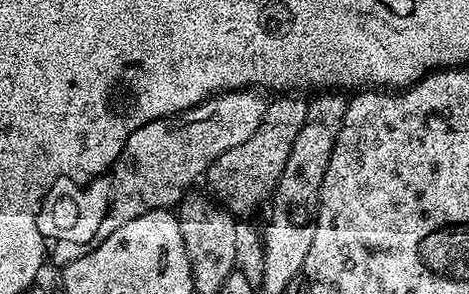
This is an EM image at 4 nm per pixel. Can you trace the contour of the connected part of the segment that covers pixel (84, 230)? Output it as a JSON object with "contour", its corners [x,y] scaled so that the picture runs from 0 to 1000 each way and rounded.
{"contour":[[[542,303],[486,306],[482,320],[463,320],[429,354],[388,374],[367,401],[337,401],[292,435],[292,449],[284,449],[284,463],[267,476],[267,503],[237,568],[232,599],[213,599],[183,626],[171,626],[158,605],[122,612],[122,626],[113,626],[113,639],[104,639],[100,656],[98,711],[126,714],[136,701],[139,711],[151,714],[162,701],[177,718],[171,721],[168,741],[141,741],[134,728],[119,735],[119,823],[111,820],[104,837],[107,888],[111,895],[117,888],[119,908],[126,912],[143,905],[156,884],[164,884],[164,871],[181,871],[181,857],[207,844],[215,816],[241,803],[241,789],[249,789],[258,762],[275,762],[275,748],[292,748],[292,735],[309,735],[309,721],[380,704],[390,684],[392,660],[414,636],[407,629],[422,605],[426,616],[458,548],[480,517],[488,517],[488,503],[505,503],[505,490],[522,490],[522,476],[531,476],[531,463],[548,449],[569,378],[569,354],[571,337]]]}

